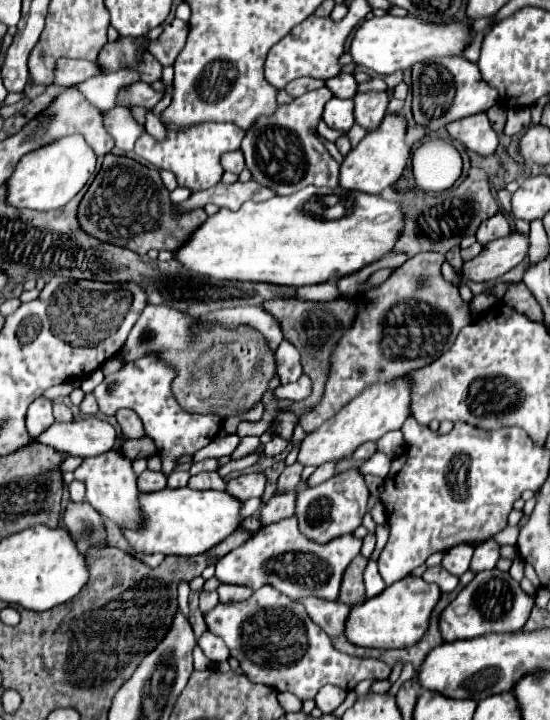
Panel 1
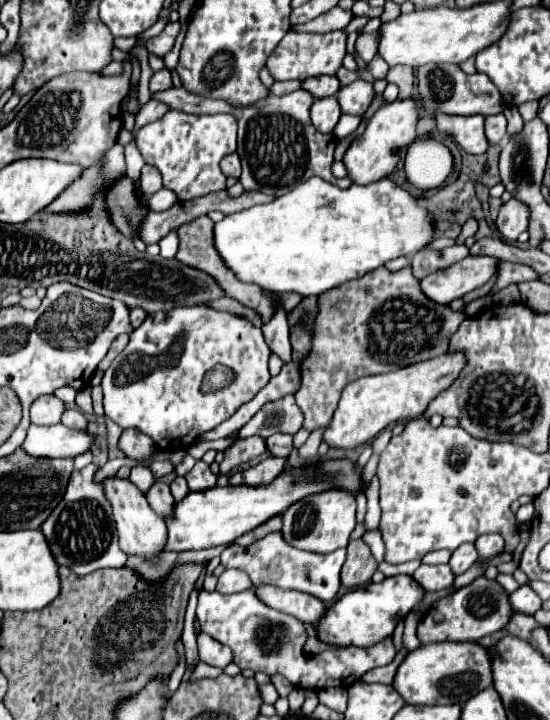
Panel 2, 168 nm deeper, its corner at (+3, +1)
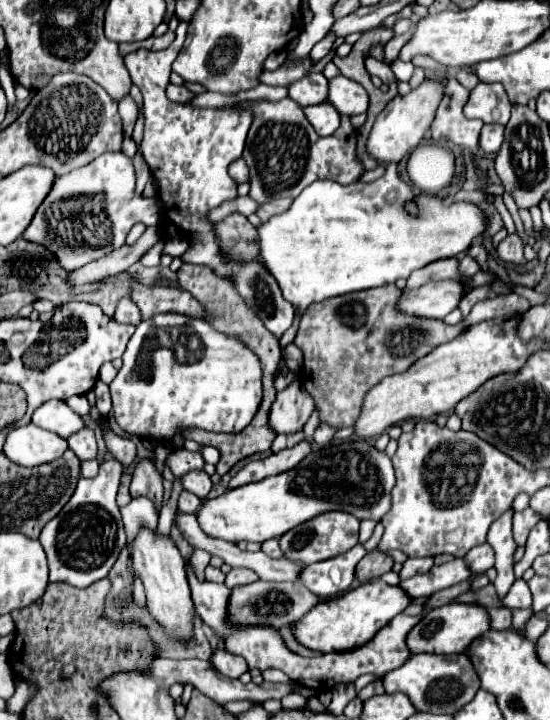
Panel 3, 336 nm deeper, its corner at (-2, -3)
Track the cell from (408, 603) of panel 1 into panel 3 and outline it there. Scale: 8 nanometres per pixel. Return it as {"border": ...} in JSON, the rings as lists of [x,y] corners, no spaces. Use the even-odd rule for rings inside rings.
{"border":[[[369,581],[363,583],[335,599],[319,601],[303,619],[293,625],[293,637],[307,649],[329,653],[329,651],[349,651],[367,643],[383,625],[387,625],[395,615],[399,615],[407,605],[409,597],[399,587],[387,583]]]}

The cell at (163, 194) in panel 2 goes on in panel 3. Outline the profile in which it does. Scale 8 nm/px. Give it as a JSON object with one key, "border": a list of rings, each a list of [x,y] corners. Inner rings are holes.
{"border":[[[121,151],[103,153],[89,165],[57,177],[23,239],[47,247],[61,269],[73,271],[125,245],[125,237],[135,223],[159,227],[165,219],[163,203],[129,191],[129,179],[135,179],[133,161]]]}

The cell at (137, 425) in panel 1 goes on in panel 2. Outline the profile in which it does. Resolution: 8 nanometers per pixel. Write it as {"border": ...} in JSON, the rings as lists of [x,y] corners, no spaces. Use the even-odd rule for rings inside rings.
{"border":[[[124,429],[118,445],[126,453],[126,457],[132,457],[132,459],[148,459],[150,453],[156,451],[154,441],[150,441],[150,437],[146,437],[138,429]]]}

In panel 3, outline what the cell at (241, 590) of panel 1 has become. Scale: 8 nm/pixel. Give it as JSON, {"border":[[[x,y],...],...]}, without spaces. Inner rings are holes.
{"border":[[[235,567],[235,569],[231,569],[229,573],[227,573],[227,579],[225,579],[225,585],[229,587],[229,589],[233,589],[235,585],[247,585],[247,583],[253,583],[253,581],[257,581],[259,577],[257,577],[257,573],[253,571],[253,569],[245,569],[245,567]]]}

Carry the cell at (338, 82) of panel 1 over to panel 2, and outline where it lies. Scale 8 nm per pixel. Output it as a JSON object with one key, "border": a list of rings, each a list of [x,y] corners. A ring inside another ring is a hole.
{"border":[[[310,77],[306,81],[302,81],[302,89],[306,87],[306,91],[310,91],[316,99],[322,99],[322,97],[330,97],[330,95],[336,95],[338,89],[340,89],[340,81],[338,77]]]}

